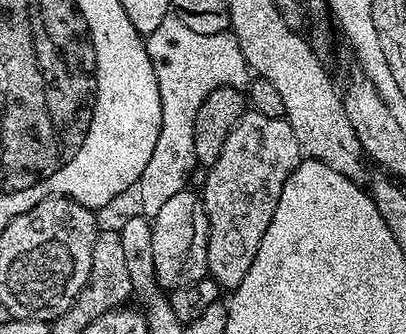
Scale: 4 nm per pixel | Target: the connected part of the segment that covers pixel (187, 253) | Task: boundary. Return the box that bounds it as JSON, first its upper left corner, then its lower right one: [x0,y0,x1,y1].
[150,188,209,288]

